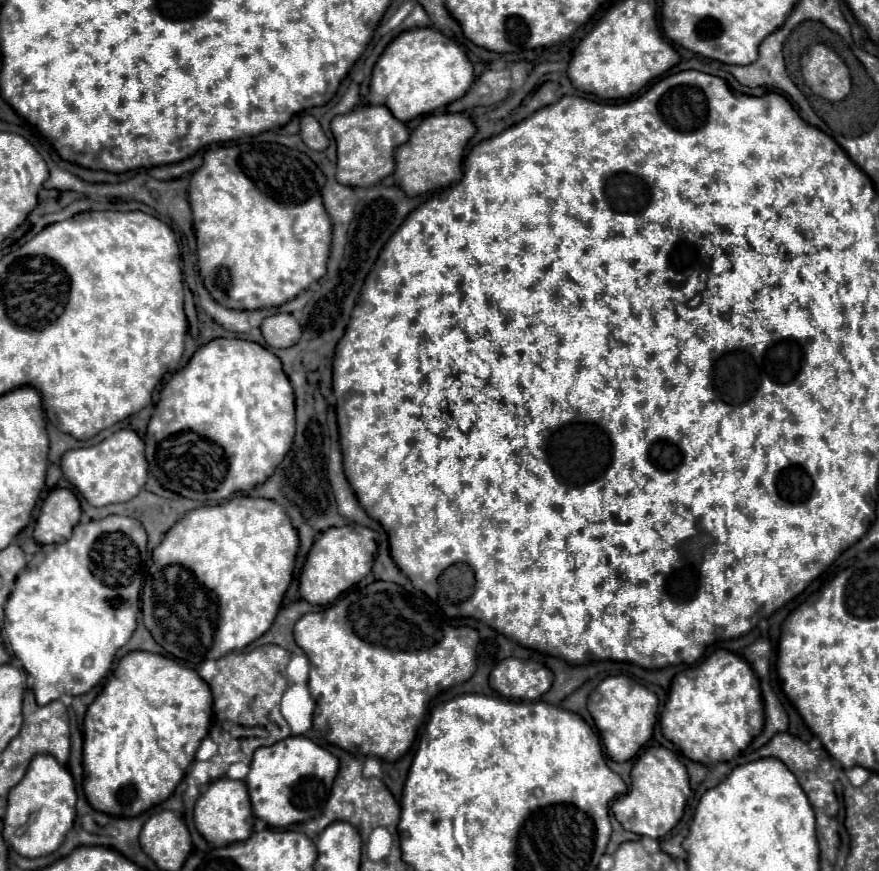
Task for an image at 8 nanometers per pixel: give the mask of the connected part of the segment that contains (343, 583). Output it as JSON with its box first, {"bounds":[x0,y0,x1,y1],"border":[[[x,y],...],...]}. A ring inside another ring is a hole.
{"bounds":[299,524,377,606],"border":[[[347,524],[341,528],[329,528],[319,534],[313,548],[307,554],[301,578],[299,578],[299,594],[309,604],[325,606],[337,600],[361,582],[373,566],[377,556],[376,533],[371,528],[359,524]]]}

